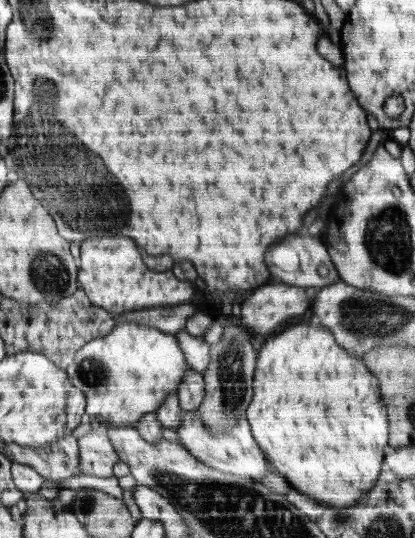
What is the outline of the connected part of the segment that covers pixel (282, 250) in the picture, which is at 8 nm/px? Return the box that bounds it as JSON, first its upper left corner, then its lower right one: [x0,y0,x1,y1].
[267,232,340,290]

